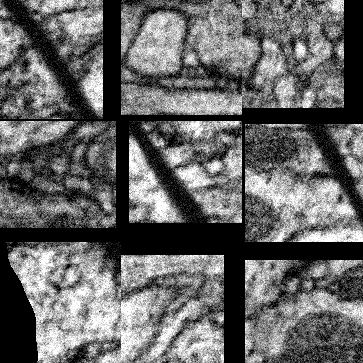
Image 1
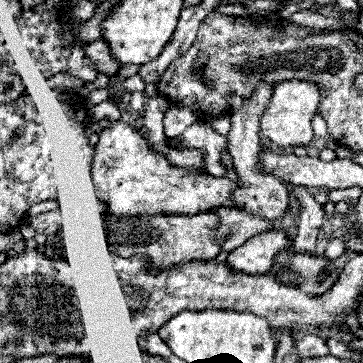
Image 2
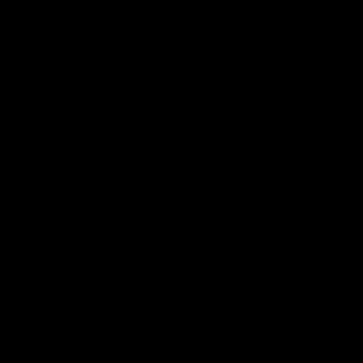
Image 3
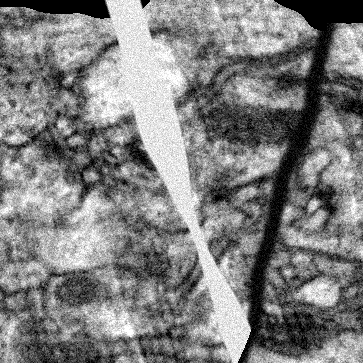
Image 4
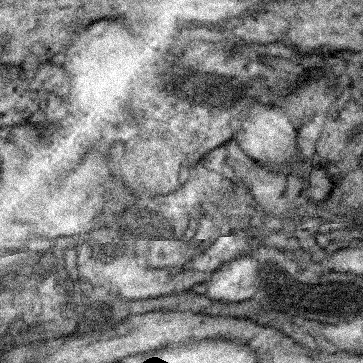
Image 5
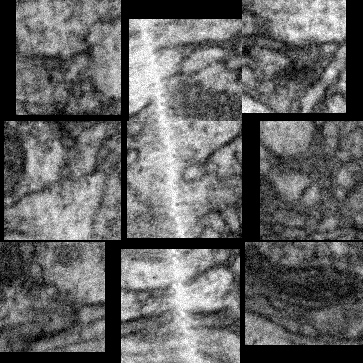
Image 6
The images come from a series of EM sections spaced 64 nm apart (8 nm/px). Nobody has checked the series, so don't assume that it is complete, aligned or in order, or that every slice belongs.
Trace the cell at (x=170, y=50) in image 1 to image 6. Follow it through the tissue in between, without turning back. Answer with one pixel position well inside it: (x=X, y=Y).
(x=282, y=127)

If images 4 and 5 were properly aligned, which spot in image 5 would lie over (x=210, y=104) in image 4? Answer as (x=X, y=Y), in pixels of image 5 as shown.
(x=171, y=69)

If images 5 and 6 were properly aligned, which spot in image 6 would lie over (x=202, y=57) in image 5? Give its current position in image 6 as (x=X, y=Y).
(x=214, y=75)

